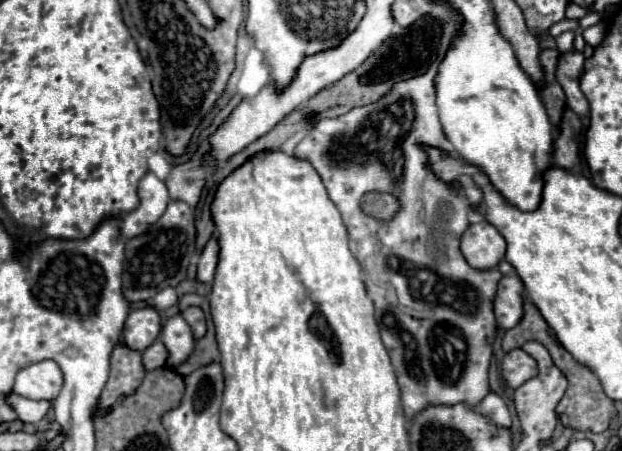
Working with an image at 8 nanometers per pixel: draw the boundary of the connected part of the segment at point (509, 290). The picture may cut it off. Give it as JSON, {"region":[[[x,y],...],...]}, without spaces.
{"region":[[[503,276],[495,298],[495,318],[499,328],[513,328],[523,318],[523,282],[519,276]]]}

